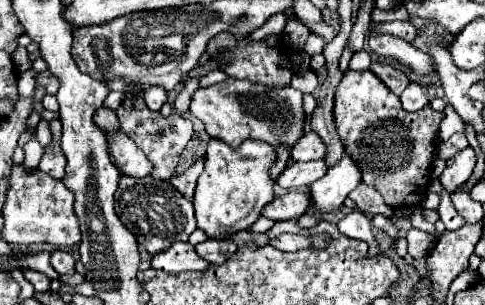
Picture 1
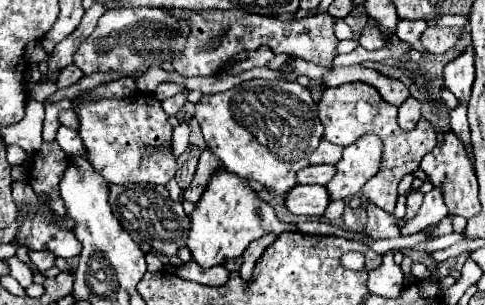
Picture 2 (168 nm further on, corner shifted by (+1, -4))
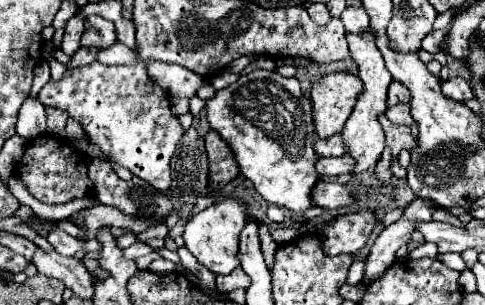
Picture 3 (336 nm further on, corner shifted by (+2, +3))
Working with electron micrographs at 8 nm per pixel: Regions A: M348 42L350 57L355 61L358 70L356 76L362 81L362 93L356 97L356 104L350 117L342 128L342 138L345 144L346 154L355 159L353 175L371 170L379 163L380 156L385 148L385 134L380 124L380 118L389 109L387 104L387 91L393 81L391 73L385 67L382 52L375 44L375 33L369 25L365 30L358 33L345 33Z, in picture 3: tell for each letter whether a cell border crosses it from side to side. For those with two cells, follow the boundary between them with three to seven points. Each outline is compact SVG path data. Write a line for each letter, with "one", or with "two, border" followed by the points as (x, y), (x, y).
A: one

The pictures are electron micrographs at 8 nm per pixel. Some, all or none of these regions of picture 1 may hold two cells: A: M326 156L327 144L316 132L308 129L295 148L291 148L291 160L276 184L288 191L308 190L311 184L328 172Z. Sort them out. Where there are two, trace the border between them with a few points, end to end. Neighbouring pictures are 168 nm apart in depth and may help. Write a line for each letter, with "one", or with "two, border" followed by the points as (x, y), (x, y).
A: two, border (324, 159), (308, 161), (290, 160)

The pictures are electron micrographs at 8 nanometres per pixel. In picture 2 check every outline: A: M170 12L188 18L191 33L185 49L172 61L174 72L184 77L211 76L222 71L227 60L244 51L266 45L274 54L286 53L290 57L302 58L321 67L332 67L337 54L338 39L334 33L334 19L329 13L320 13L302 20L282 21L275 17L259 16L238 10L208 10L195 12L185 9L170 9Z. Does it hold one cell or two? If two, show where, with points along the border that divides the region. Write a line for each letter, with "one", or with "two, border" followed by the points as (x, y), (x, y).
A: one

